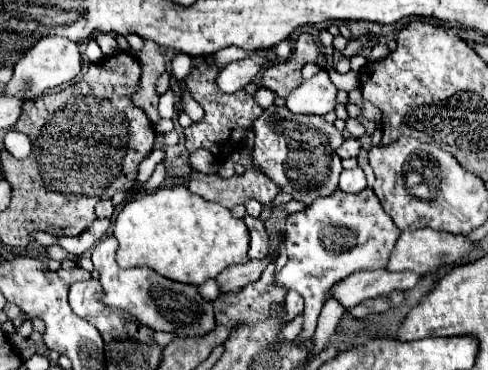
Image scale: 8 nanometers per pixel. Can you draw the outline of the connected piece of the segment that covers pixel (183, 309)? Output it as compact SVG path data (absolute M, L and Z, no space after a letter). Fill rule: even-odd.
M105 235L91 253L93 265L99 271L99 283L103 287L101 301L105 305L129 313L151 331L171 333L175 339L201 339L217 327L213 301L205 301L197 285L171 281L149 267L121 269L115 261L115 251L117 251L117 239L113 235Z

